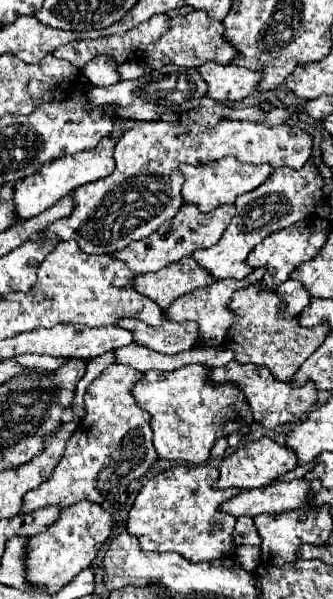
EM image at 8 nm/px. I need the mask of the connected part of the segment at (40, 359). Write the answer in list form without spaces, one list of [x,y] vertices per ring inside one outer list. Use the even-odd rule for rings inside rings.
[[[26,354],[16,357],[16,362],[24,364],[24,366],[42,366],[42,368],[46,368],[46,370],[58,370],[58,368],[62,368],[70,359],[72,358]]]

